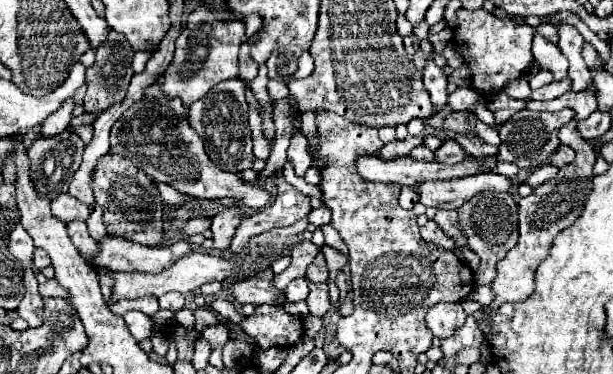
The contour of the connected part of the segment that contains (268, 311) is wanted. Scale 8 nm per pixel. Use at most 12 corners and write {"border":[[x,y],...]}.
{"border":[[229,300],[211,308],[259,348],[289,344],[303,336],[301,318],[281,306],[257,306],[239,316]]}

